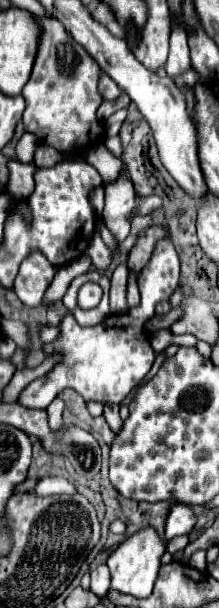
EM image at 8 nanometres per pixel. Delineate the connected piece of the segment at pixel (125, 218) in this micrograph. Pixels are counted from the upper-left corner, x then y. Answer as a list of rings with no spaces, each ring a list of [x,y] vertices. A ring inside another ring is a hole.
[[[120,175],[114,185],[106,185],[106,205],[104,205],[104,221],[108,223],[108,229],[114,233],[114,237],[122,243],[132,227],[132,215],[136,209],[136,193],[132,183]]]

